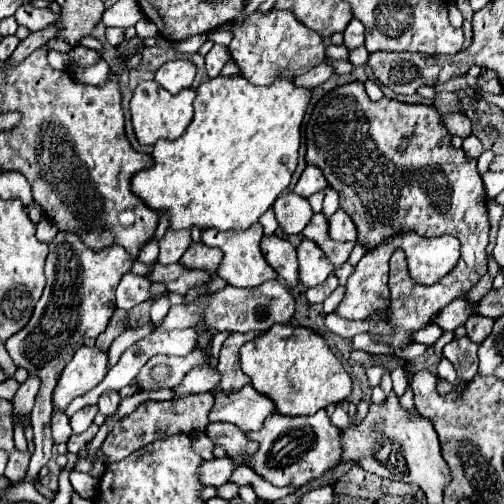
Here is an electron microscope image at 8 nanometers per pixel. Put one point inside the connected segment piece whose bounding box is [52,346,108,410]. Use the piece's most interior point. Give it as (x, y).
(87, 369)

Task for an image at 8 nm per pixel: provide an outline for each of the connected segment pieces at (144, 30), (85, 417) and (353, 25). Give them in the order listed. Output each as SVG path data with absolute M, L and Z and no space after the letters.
M143 17L136 23L135 29L137 35L142 39L154 37L159 33L157 26L146 17Z
M84 406L82 410L78 410L78 412L70 418L70 426L72 426L72 430L74 430L76 434L86 432L86 430L90 428L90 424L92 424L96 412L98 412L98 406Z
M356 18L350 20L350 24L344 30L344 44L350 50L364 44L364 26L362 26L360 20L356 20Z

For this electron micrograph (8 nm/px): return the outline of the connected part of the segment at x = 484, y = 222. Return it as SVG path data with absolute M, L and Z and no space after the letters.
M350 82L334 88L324 94L314 106L308 124L306 124L306 162L318 166L330 188L340 194L340 208L350 214L358 228L358 240L366 244L366 248L378 246L382 240L414 230L424 238L434 236L456 236L462 244L460 260L440 282L432 286L416 284L406 268L404 250L396 250L390 258L390 308L386 314L374 314L370 320L386 320L392 322L394 334L380 338L392 346L410 344L410 332L424 328L430 320L454 298L464 298L466 292L486 274L488 270L488 232L490 220L486 210L486 192L482 186L482 178L476 170L476 160L468 160L462 150L452 148L450 132L442 128L442 118L432 106L424 104L404 104L392 98L382 98L380 102L372 102L364 90L362 82Z

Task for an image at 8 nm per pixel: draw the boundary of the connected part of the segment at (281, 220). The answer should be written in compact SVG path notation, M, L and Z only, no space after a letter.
M286 192L278 196L272 210L276 212L278 224L286 234L300 234L314 214L308 200L294 192Z

